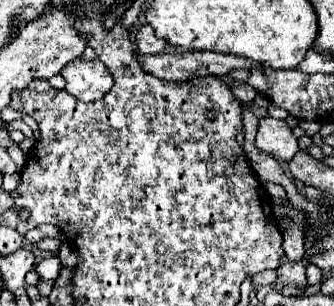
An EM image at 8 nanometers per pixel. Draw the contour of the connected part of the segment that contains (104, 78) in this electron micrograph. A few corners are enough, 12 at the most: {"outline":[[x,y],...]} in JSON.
{"outline":[[99,59],[61,69],[67,93],[85,103],[105,97],[111,73]]}

